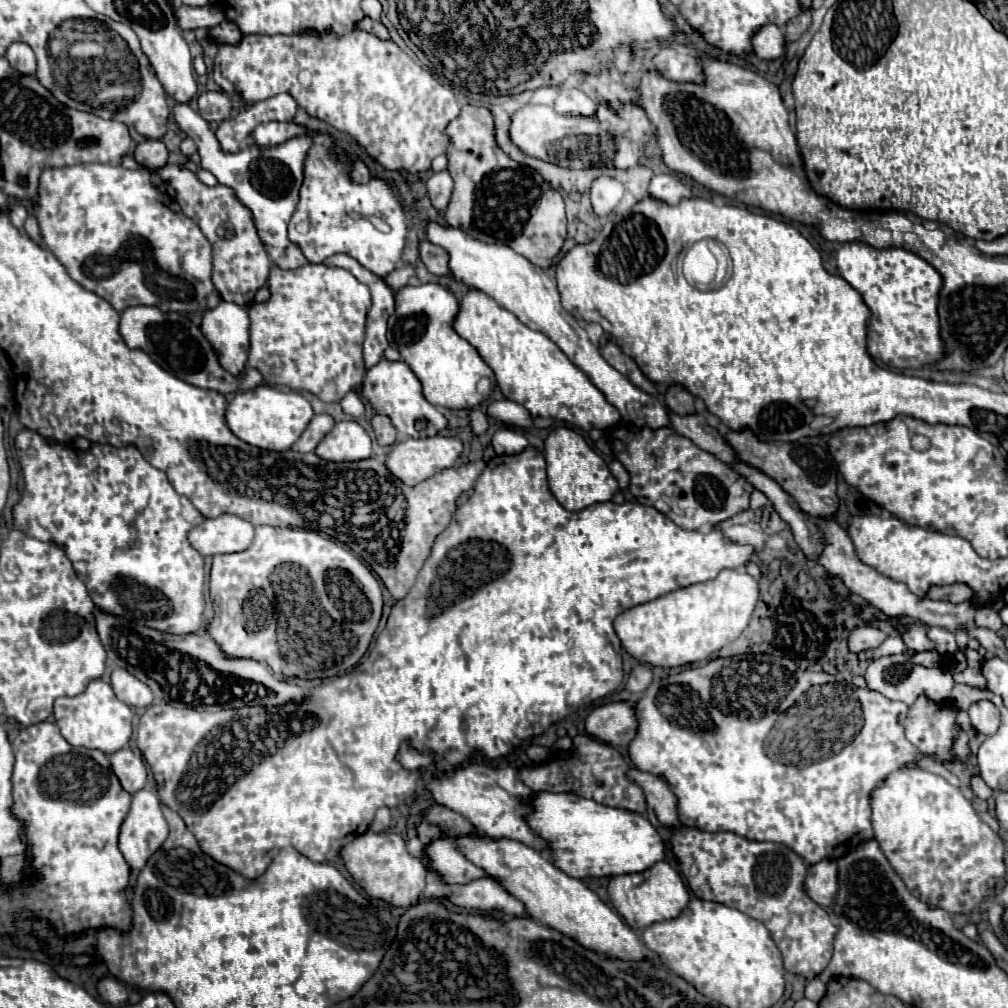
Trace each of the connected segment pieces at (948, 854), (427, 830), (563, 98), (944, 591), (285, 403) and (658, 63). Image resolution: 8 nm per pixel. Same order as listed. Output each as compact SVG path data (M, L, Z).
M919 767L897 769L885 777L883 785L873 789L869 801L871 823L881 851L889 859L891 867L899 873L907 889L921 901L927 901L949 913L967 913L993 893L995 879L1005 877L1003 841L995 831L991 831L989 825L977 817L963 793L949 785L941 775L923 771Z
M423 821L419 827L417 827L417 833L419 833L419 839L427 845L427 841L433 841L435 837L439 837L439 829L435 829L435 825L427 825L427 821Z
M561 87L559 95L555 99L555 111L565 113L565 115L591 115L595 113L597 103L587 97L581 89L577 87Z
M953 583L953 585L945 585L945 587L931 587L927 597L951 601L951 603L963 603L963 601L973 599L973 589L965 583Z
M259 385L251 391L239 391L227 405L227 425L229 429L249 445L267 451L287 451L301 437L309 421L313 419L311 403L293 391L277 391L269 385Z
M661 47L651 57L651 65L669 81L697 83L697 85L705 83L705 73L703 73L703 67L699 65L699 59L681 49Z

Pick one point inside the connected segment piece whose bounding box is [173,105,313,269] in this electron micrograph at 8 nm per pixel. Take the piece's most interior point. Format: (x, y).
(267, 179)

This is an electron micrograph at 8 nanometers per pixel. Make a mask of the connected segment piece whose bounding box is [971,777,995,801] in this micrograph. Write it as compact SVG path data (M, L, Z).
M973 777L973 779L971 779L971 787L973 787L973 793L975 793L979 799L985 799L985 801L987 801L989 797L995 795L995 791L993 791L991 787L987 787L981 777Z

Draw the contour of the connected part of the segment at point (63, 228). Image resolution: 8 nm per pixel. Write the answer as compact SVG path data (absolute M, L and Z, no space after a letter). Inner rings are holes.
M87 163L87 165L71 165L63 169L45 169L39 185L39 201L33 207L35 217L39 219L41 225L41 235L43 235L43 245L63 263L67 273L71 275L73 281L77 281L83 289L103 297L115 311L123 311L131 305L153 305L167 311L179 311L179 313L203 313L207 309L213 309L221 299L219 293L215 293L215 287L211 283L211 243L207 237L201 233L199 225L189 219L177 205L175 199L169 195L163 195L153 183L151 183L151 173L139 173L125 169L125 167L113 167L113 165L99 165L99 163Z

